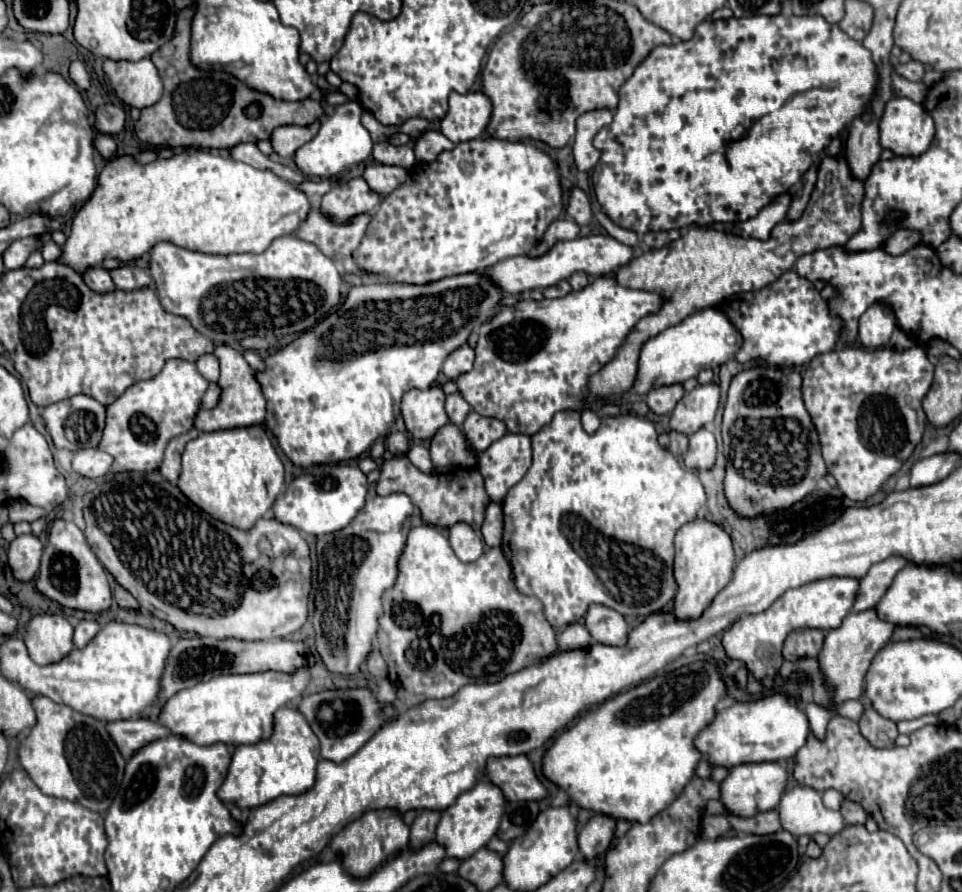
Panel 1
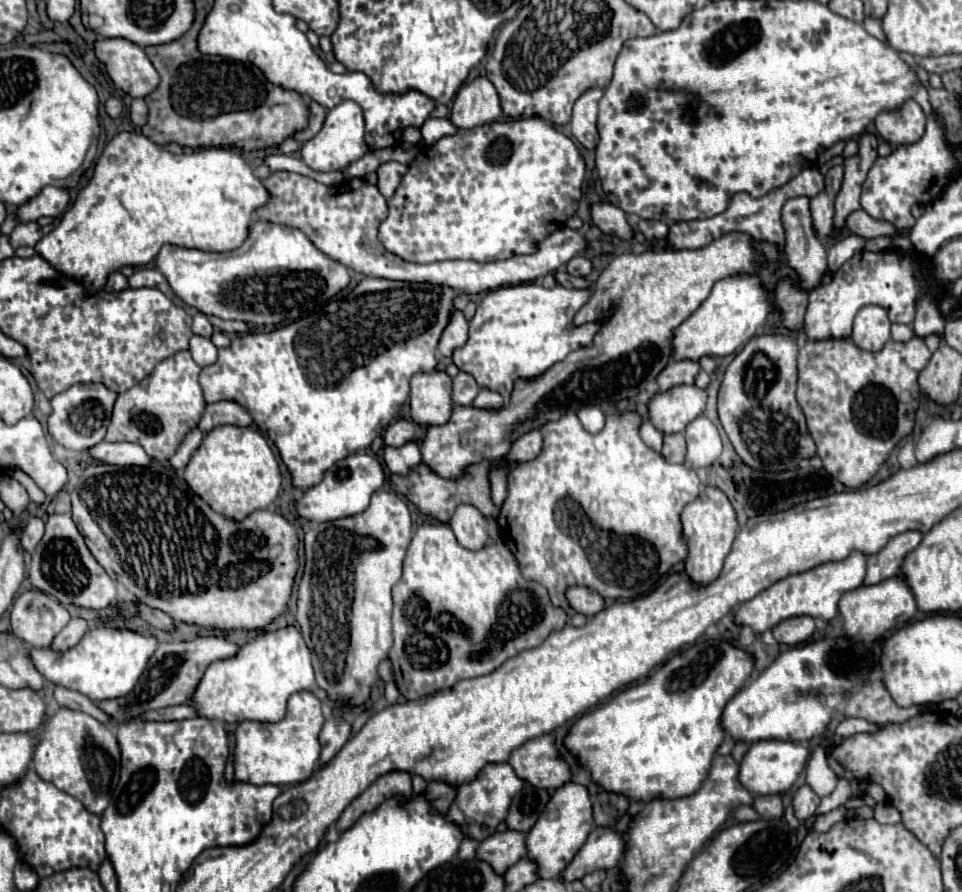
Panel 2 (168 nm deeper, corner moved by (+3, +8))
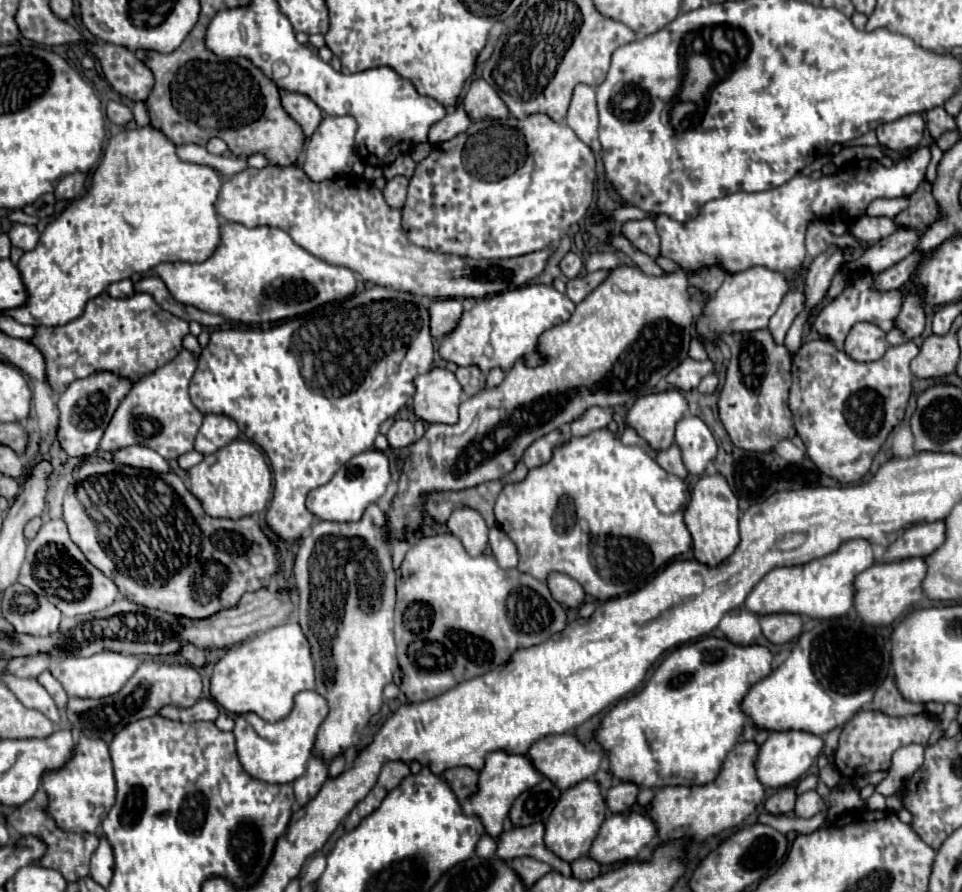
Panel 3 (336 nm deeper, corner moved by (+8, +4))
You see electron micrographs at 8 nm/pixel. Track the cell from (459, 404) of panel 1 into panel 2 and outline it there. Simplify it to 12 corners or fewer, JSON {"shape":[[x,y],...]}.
{"shape":[[471,374],[453,378],[453,402],[469,406],[479,386]]}

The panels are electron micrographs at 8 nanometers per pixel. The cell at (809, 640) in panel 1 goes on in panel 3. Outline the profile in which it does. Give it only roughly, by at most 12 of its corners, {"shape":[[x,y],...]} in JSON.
{"shape":[[798,614],[760,616],[772,644],[786,644],[802,634]]}

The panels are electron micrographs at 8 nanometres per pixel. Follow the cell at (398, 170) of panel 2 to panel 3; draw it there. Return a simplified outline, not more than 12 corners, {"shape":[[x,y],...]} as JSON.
{"shape":[[406,176],[386,182],[384,200],[400,208],[406,198]]}

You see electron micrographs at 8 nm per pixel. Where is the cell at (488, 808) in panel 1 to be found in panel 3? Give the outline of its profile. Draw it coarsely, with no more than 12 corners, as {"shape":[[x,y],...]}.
{"shape":[[490,752],[462,812],[498,840],[512,802],[542,780],[528,756]]}

